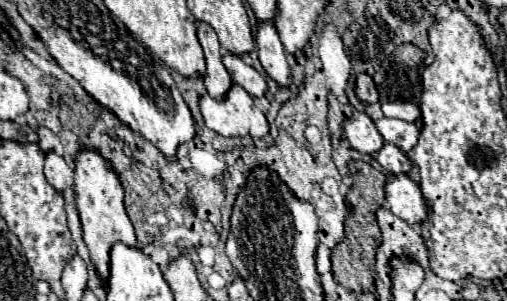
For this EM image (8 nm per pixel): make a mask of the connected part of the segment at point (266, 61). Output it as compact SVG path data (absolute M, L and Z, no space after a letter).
M269 20L259 24L255 42L257 42L257 50L259 50L259 60L261 60L261 66L265 68L265 72L277 84L289 86L291 84L291 70L289 70L289 64L285 58L285 48L275 32L275 26Z

